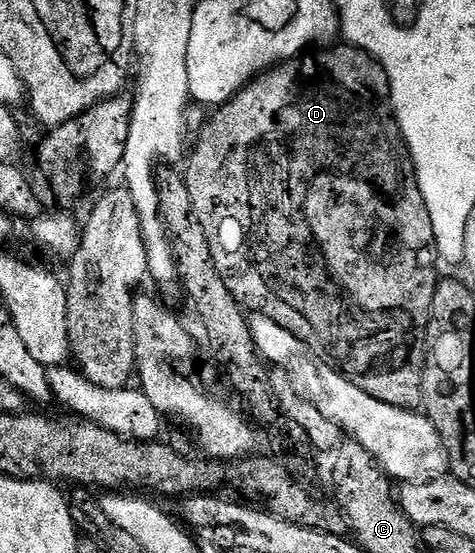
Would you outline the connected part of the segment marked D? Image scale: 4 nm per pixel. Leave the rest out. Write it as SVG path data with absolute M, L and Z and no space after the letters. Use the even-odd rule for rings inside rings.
M347 42L316 51L320 52L313 56L301 54L269 68L267 72L261 72L255 80L245 84L232 99L219 105L213 111L216 112L213 116L207 117L204 127L199 129L197 136L200 137L196 140L196 149L193 150L192 157L191 152L187 157L188 172L183 173L190 200L193 202L193 214L202 224L205 238L210 242L210 254L213 255L218 274L222 274L222 282L226 282L226 290L234 294L241 308L257 316L270 318L270 322L278 322L282 330L290 330L294 338L301 340L325 364L354 382L358 390L370 394L370 398L378 398L378 402L386 402L395 408L416 410L421 407L430 306L434 302L438 283L438 257L430 210L426 210L426 198L422 198L422 190L418 186L418 174L408 143L404 140L400 123L396 121L396 113L392 111L392 91L384 67L366 50L355 48ZM379 224L396 235L396 249L393 250L388 264L379 264L376 260L368 261L372 231Z

